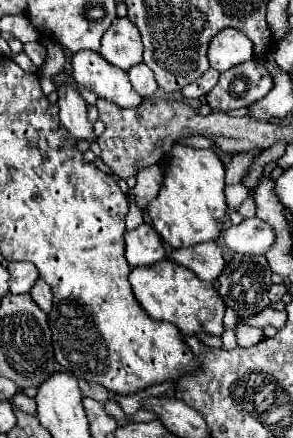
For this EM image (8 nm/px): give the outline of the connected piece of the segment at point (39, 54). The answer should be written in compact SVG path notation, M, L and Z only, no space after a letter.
M26 43L24 45L24 53L32 59L32 63L36 67L44 65L44 59L46 59L46 47L44 45L40 45L40 43Z

